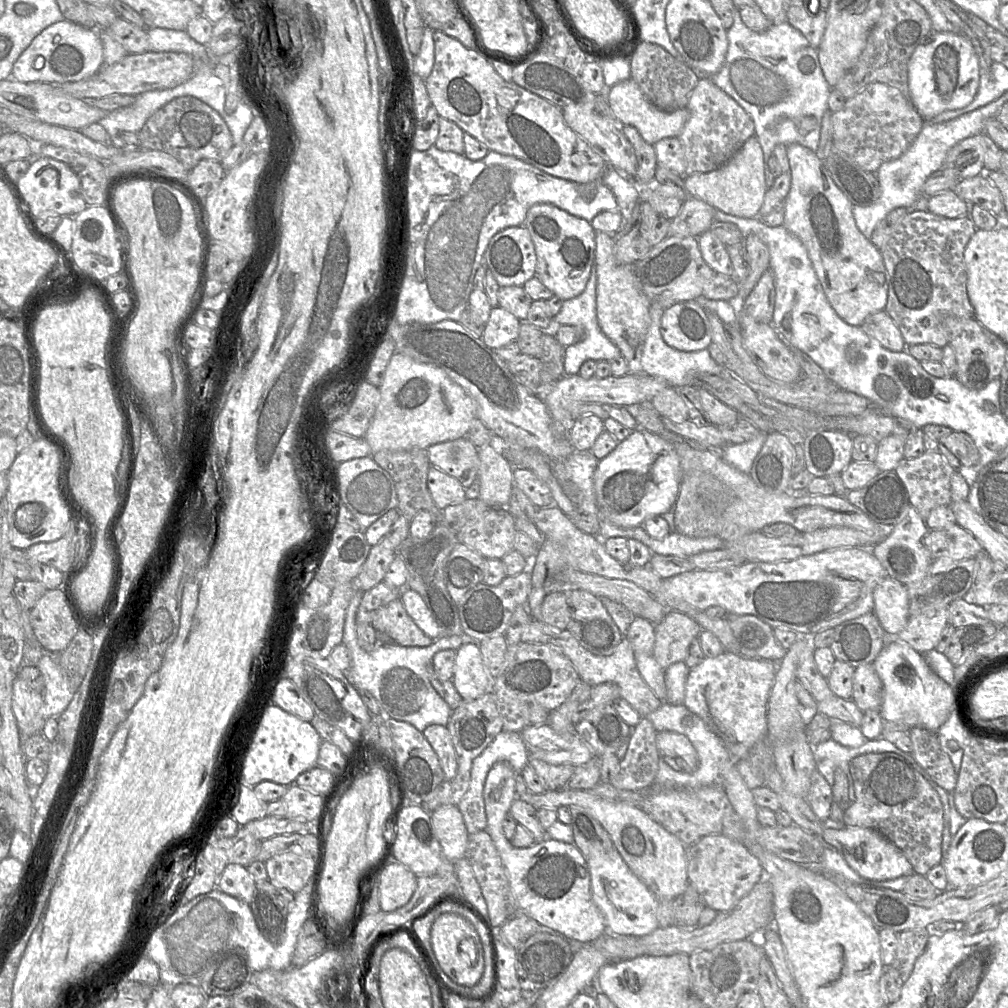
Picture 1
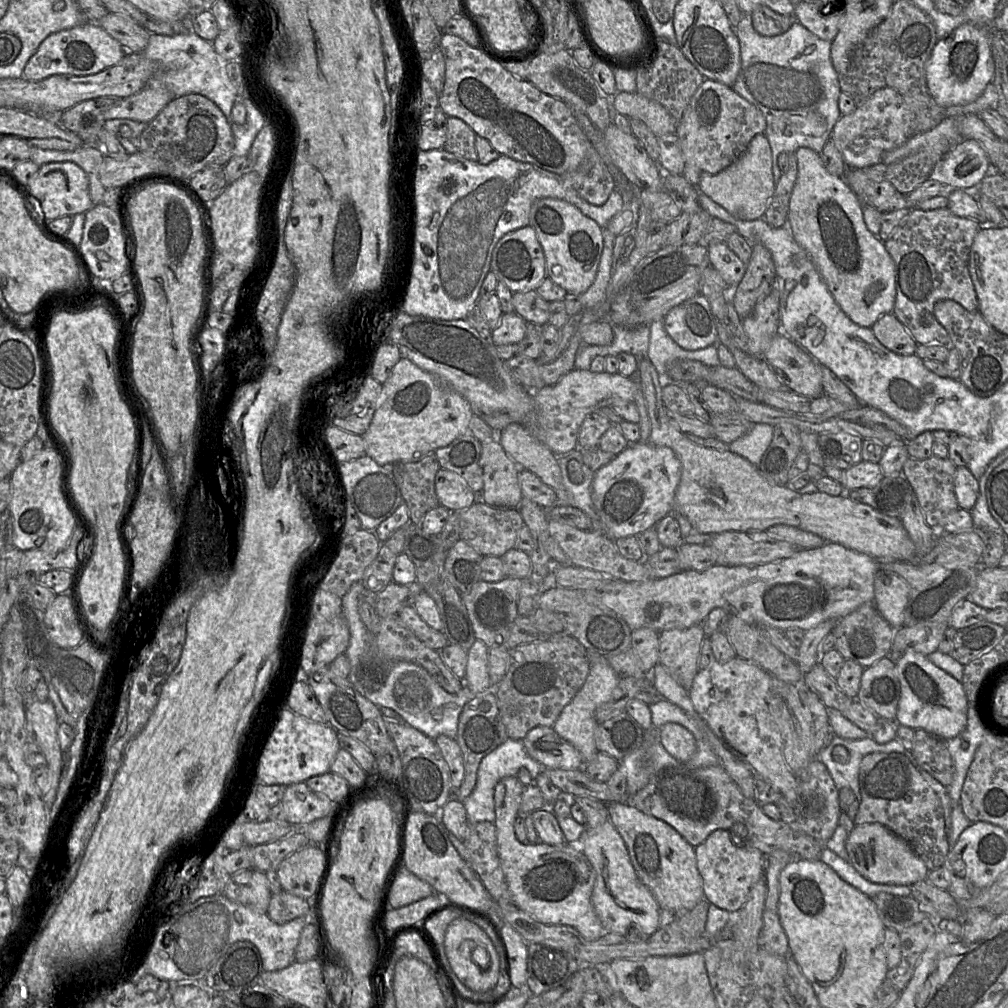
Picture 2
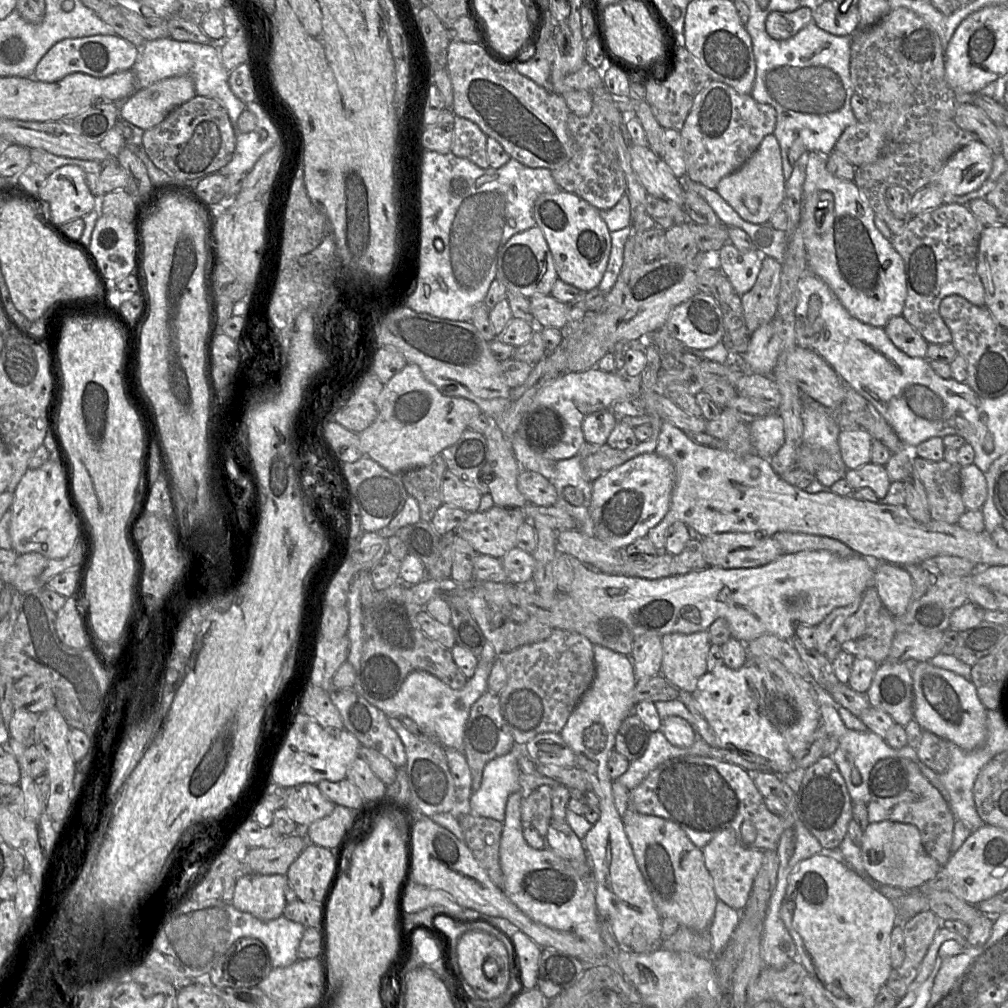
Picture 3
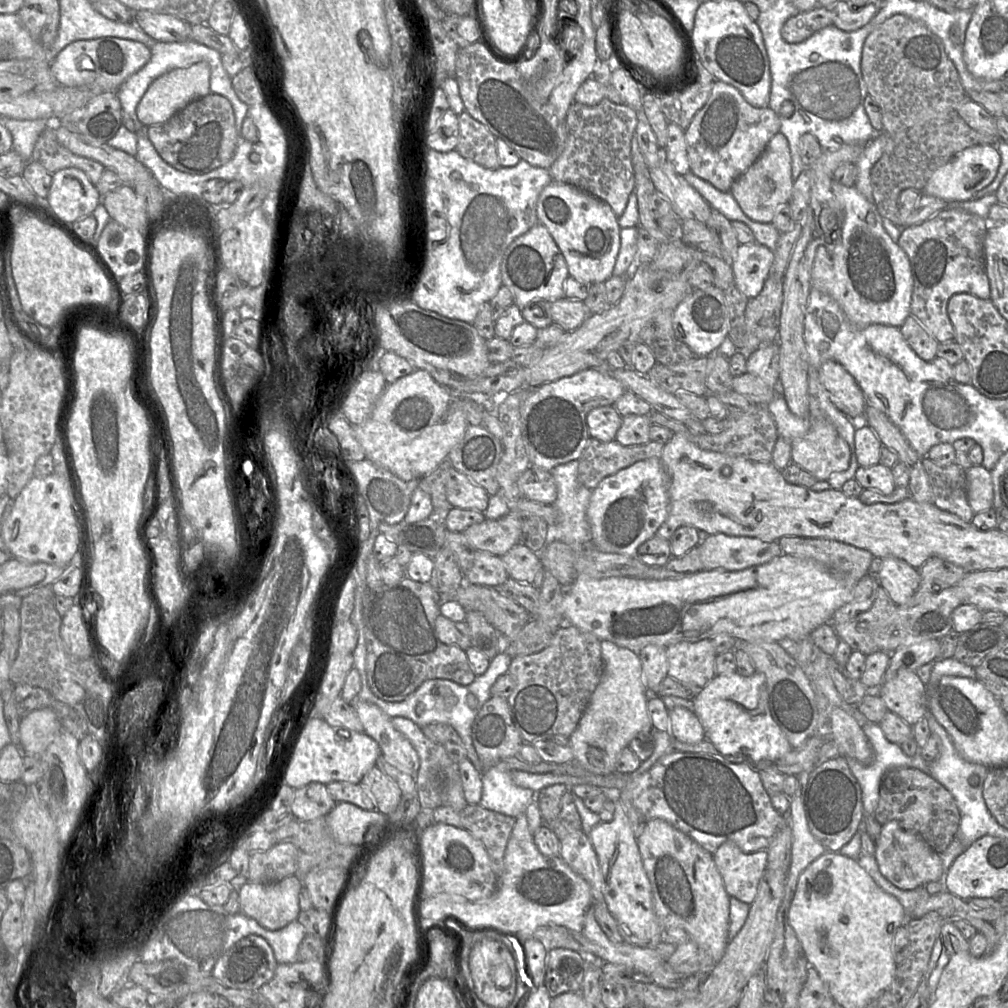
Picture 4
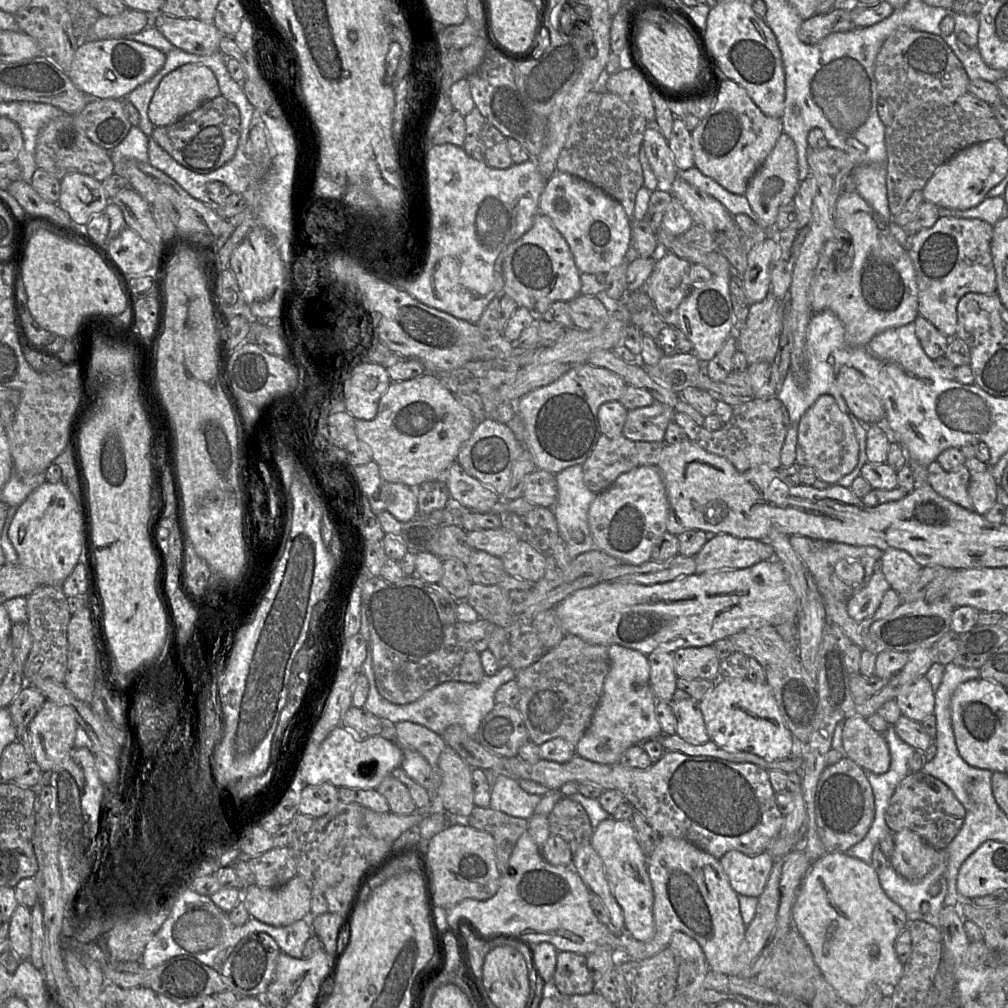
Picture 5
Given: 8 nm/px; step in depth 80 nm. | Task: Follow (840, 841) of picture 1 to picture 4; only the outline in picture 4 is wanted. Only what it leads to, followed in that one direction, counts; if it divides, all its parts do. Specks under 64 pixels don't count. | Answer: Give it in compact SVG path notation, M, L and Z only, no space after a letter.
M895 820L881 826L880 834L875 840L875 858L881 874L899 889L913 890L944 877L940 855L920 833L902 827Z

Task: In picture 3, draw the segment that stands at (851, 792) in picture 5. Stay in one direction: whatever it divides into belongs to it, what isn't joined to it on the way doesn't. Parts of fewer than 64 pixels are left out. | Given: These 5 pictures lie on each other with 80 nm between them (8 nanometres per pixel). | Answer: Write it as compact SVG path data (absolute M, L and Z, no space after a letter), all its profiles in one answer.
M821 757L816 763L803 770L803 779L796 794L798 816L808 831L819 841L824 849L837 849L847 834L847 827L852 820L853 800L845 780L836 763L830 757Z

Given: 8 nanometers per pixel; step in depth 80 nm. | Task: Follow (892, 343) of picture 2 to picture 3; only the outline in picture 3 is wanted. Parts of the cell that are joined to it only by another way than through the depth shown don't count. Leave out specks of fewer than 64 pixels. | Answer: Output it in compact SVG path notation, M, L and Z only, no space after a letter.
M902 316L891 318L884 330L893 344L912 358L926 358L929 343Z

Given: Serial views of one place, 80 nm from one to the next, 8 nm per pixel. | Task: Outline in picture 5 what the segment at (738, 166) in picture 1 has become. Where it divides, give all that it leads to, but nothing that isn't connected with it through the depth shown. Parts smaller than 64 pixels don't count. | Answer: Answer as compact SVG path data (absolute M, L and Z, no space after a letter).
M783 133L764 163L750 179L744 194L753 212L760 219L761 224L760 226L757 225L754 235L748 237L742 235L742 248L746 253L770 237L770 233L775 228L775 222L780 208L787 202L793 200L799 184L797 149L793 139Z

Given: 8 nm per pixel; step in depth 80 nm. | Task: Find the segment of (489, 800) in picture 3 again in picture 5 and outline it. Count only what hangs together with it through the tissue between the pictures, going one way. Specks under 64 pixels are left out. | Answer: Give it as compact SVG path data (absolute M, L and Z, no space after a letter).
M495 775L491 780L489 808L494 810L529 820L541 799L542 796L528 793L507 776Z

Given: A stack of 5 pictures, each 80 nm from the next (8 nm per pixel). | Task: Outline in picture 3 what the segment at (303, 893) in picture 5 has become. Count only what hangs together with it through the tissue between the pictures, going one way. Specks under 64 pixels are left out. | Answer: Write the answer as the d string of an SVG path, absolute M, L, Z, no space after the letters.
M248 873L236 879L232 904L262 921L282 916L286 904L297 899L286 875Z

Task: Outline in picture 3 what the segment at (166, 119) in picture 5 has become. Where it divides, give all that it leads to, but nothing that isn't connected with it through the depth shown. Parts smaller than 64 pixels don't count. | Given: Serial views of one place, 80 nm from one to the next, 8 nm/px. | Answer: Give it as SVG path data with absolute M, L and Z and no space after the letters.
M190 76L170 77L134 92L124 101L119 117L147 130L194 96L196 92Z

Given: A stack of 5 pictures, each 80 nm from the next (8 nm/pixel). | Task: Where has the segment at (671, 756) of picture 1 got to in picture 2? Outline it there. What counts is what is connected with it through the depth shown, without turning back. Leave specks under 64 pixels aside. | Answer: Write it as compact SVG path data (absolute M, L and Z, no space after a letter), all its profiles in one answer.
M669 722L663 725L659 739L667 752L681 763L689 761L696 752L697 745L693 734L684 726Z

